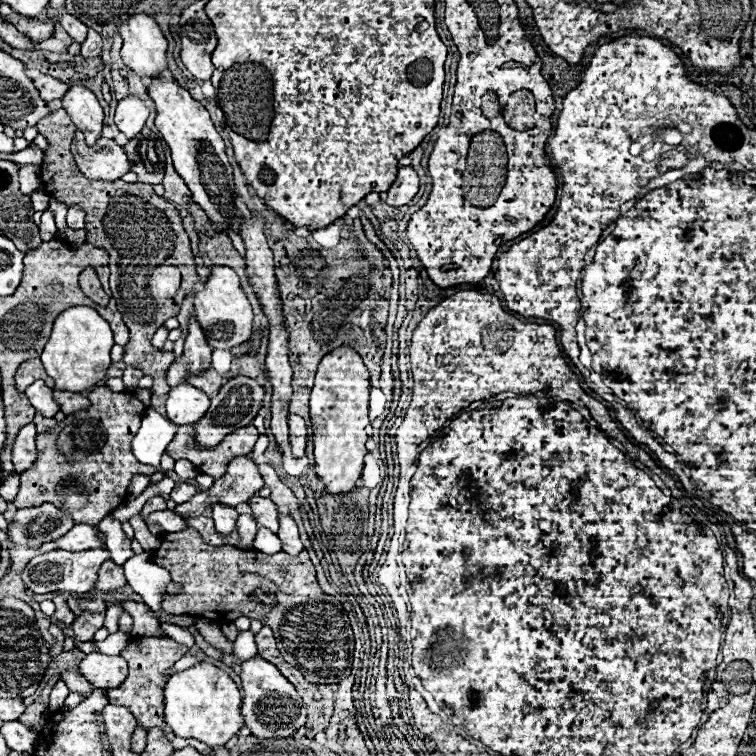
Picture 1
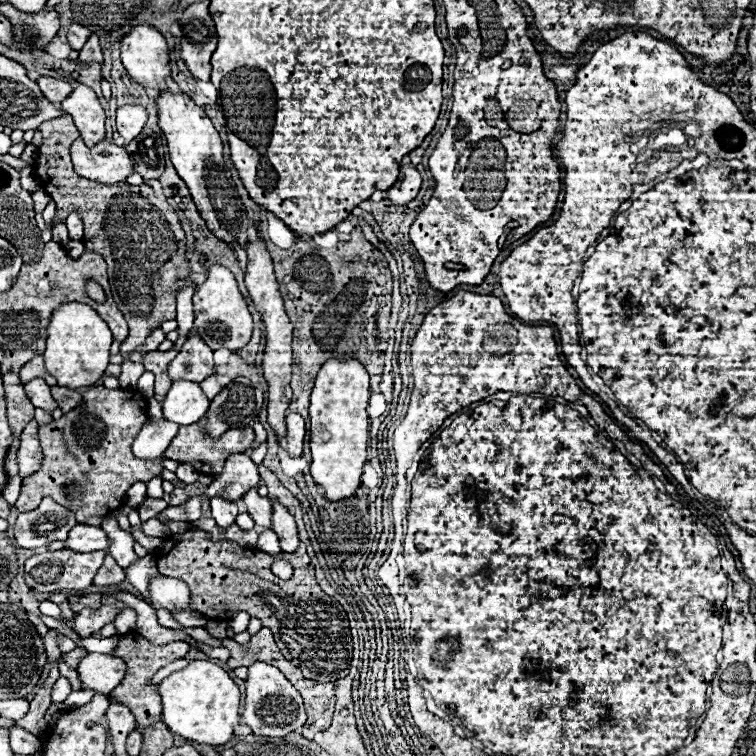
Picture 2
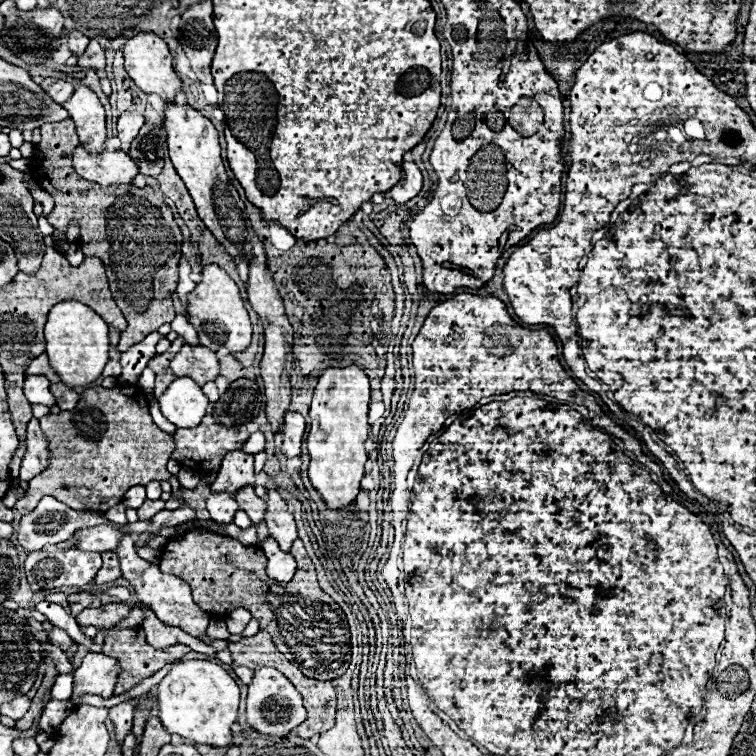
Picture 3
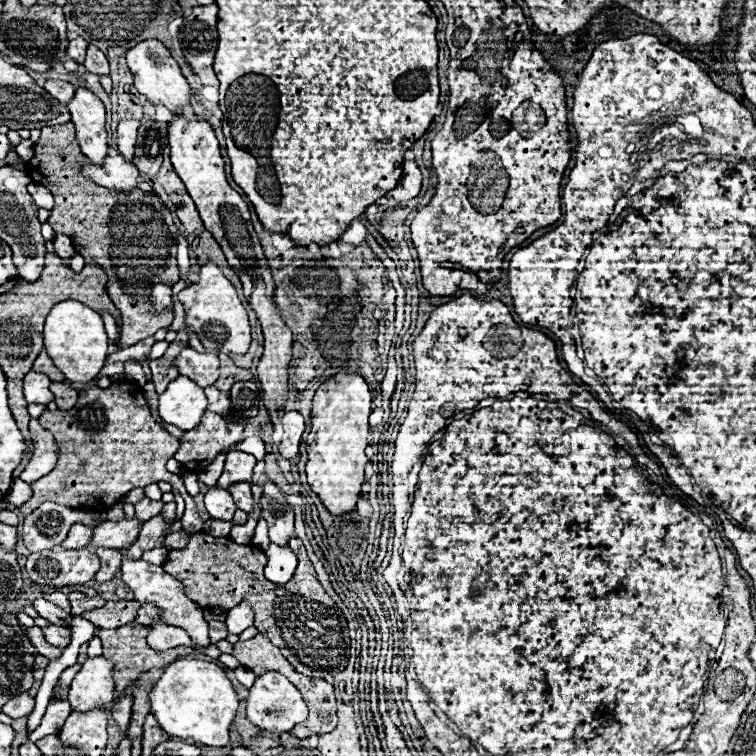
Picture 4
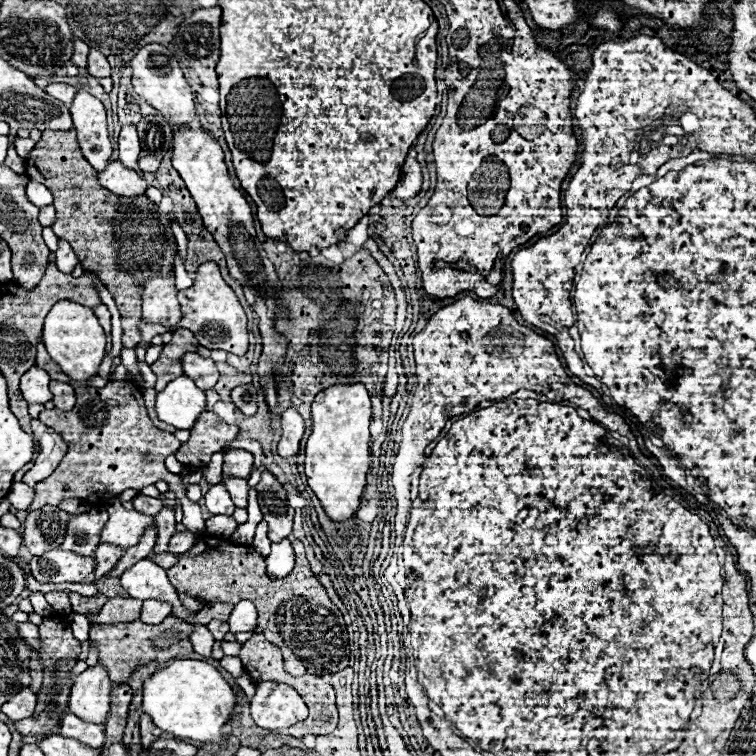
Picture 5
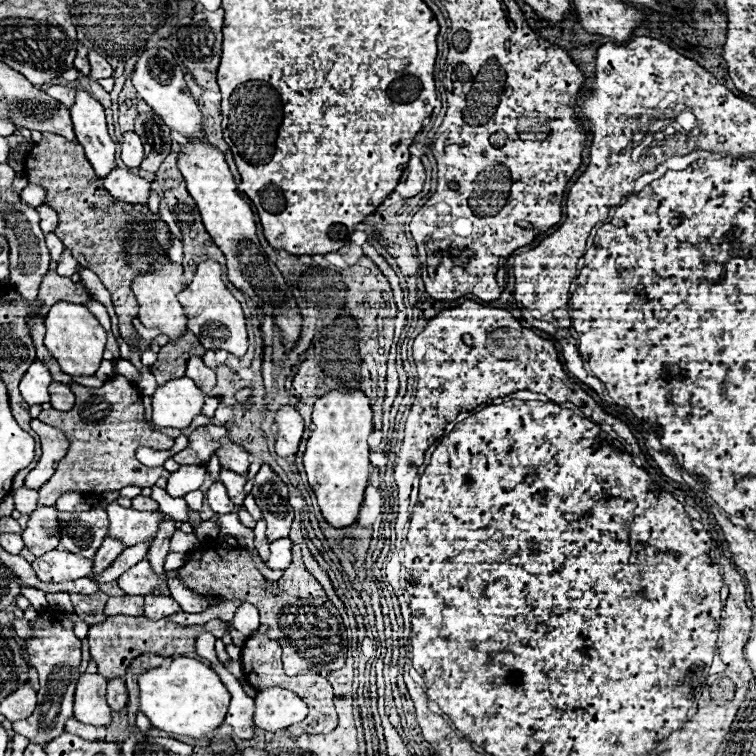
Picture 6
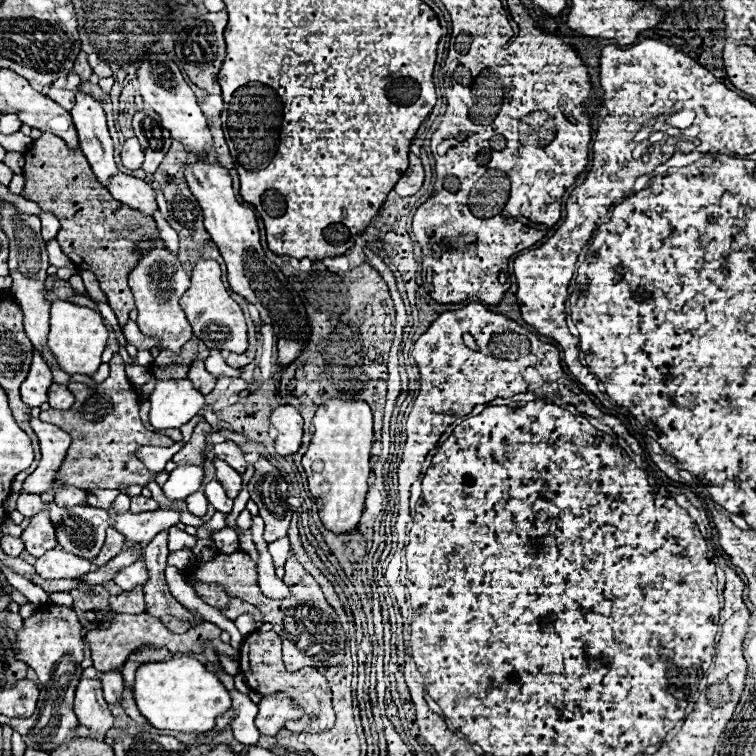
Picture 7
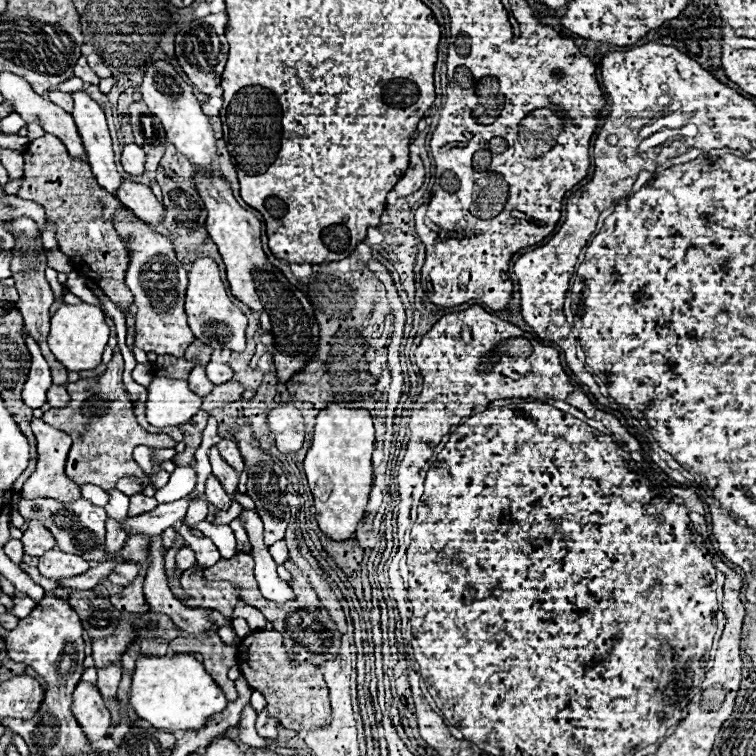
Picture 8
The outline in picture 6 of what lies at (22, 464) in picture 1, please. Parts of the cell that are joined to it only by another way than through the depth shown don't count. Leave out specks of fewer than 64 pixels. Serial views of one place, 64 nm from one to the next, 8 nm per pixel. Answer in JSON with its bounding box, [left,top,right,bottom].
[24,418,68,490]

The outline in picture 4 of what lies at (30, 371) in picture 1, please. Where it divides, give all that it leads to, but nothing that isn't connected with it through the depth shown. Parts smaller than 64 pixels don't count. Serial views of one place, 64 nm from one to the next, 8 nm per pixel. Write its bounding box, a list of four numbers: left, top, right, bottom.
[32,350,64,382]

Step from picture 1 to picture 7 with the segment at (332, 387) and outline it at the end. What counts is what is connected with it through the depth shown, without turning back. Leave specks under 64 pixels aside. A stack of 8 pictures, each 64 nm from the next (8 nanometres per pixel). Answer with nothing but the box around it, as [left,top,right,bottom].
[302,398,372,534]

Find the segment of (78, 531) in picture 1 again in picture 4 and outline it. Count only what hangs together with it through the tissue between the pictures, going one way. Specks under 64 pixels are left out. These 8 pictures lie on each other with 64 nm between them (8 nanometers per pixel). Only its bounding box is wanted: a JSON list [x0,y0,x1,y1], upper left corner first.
[88,518,142,548]

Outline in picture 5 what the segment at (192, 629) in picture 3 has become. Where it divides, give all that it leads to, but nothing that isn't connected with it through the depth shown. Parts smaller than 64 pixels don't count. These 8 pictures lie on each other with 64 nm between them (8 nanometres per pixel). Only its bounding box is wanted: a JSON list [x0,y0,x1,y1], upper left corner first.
[120,558,214,658]

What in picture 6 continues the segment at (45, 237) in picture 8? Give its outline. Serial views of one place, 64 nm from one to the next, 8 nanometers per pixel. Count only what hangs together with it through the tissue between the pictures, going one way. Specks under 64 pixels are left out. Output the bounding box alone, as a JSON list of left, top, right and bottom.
[36,204,58,232]

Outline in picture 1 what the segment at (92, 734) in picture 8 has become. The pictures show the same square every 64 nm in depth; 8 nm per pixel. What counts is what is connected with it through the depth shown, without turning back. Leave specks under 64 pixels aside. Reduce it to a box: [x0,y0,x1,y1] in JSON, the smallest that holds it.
[80,652,128,688]

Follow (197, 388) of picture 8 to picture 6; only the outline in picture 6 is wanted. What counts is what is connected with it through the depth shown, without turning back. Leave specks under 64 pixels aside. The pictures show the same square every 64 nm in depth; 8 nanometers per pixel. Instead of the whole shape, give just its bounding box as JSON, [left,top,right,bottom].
[186,356,216,392]

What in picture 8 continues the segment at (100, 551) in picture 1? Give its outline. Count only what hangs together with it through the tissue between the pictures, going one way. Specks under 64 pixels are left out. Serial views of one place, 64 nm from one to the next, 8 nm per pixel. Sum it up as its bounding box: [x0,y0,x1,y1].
[38,548,90,580]

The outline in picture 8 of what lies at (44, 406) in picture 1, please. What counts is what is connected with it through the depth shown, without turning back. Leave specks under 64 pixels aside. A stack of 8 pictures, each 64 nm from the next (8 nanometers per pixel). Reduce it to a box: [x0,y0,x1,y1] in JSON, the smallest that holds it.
[22,330,52,408]

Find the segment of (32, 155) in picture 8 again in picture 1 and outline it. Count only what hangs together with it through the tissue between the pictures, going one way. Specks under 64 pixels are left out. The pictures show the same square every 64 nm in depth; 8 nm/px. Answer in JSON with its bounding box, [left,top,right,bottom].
[36,108,194,396]

